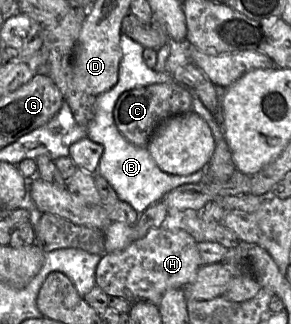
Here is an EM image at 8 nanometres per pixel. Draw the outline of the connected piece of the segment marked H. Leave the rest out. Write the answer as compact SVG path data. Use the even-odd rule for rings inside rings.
M153 229L125 249L102 255L95 272L96 285L109 296L122 297L131 303L148 301L158 306L166 291L186 287L203 266L197 244L184 229Z

